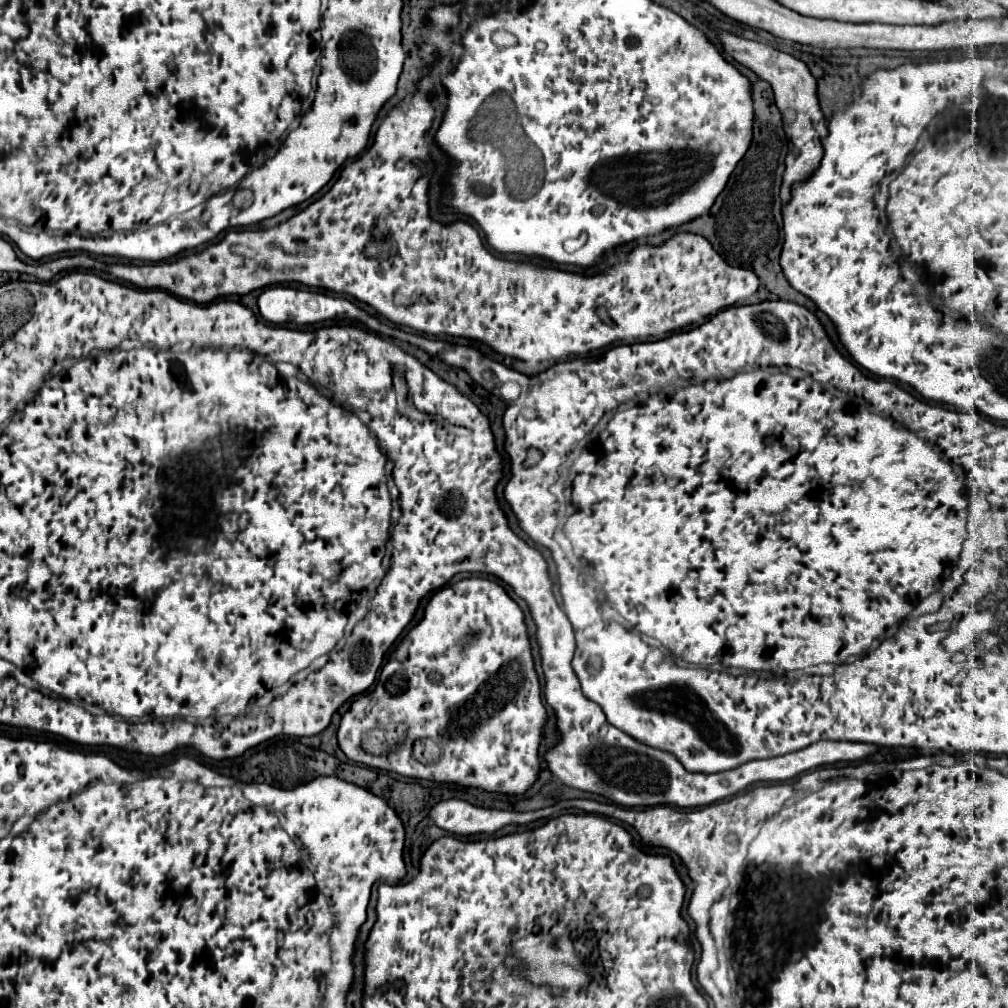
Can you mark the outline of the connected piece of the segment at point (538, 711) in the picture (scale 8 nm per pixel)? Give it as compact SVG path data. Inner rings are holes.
M470 577L442 587L428 599L422 619L408 631L408 635L388 657L374 691L354 699L350 709L344 713L338 727L338 743L348 759L368 767L394 771L402 777L456 783L466 789L476 787L488 793L518 797L524 795L538 779L538 751L542 745L546 719L548 715L540 697L540 679L534 669L524 611L496 581ZM388 723L408 723L408 731L400 747L386 755L362 751L362 735ZM424 737L430 737L442 749L442 757L434 765L422 765L412 757L412 743Z

